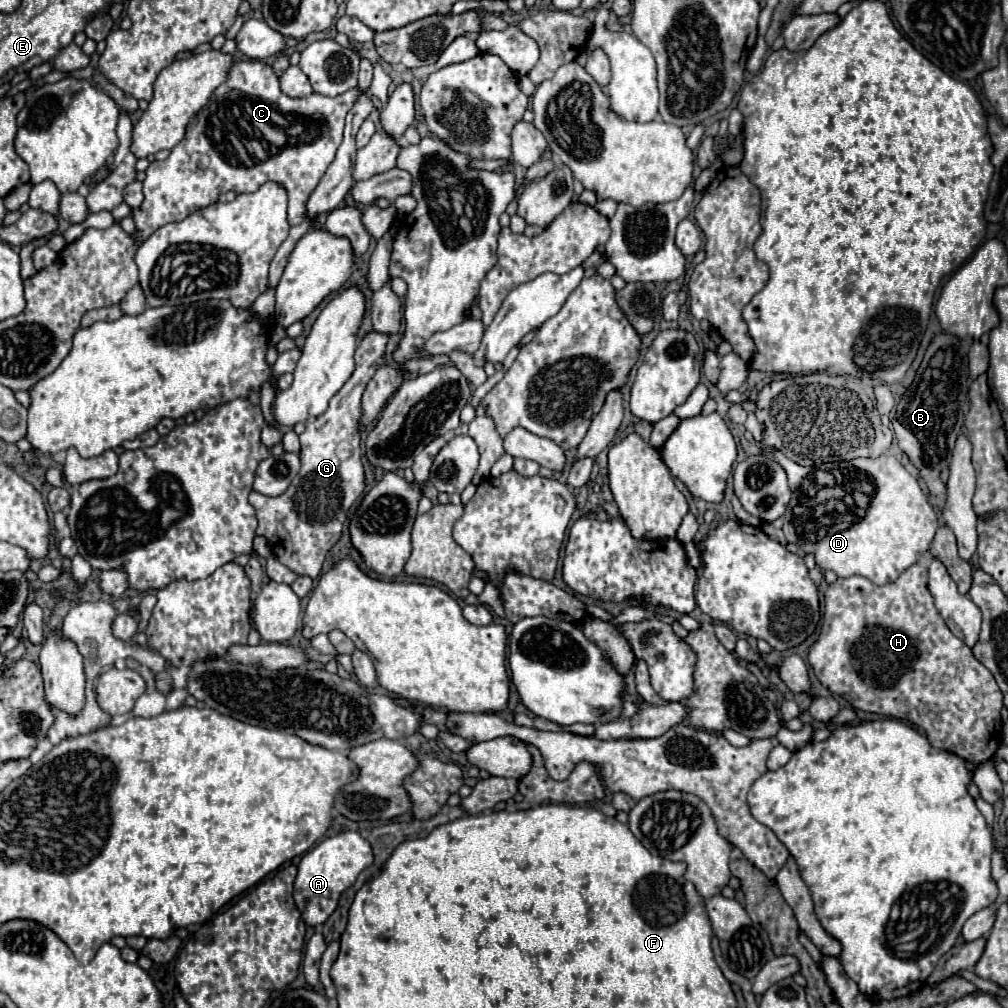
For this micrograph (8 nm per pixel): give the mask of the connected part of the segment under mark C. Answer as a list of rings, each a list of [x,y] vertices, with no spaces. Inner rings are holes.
[[[361,59],[359,69],[359,85],[343,95],[325,97],[319,93],[311,93],[303,99],[287,97],[279,89],[279,79],[273,73],[271,65],[265,61],[237,61],[229,71],[229,79],[219,85],[209,103],[191,119],[187,127],[187,135],[183,141],[171,151],[165,161],[153,161],[147,169],[147,177],[143,181],[145,199],[139,211],[133,211],[137,225],[137,241],[143,243],[151,233],[159,227],[183,221],[187,215],[211,205],[225,191],[235,193],[253,193],[263,183],[275,181],[285,187],[289,197],[289,225],[299,225],[305,219],[305,201],[325,175],[331,165],[337,147],[343,141],[343,125],[345,115],[357,101],[357,95],[371,85],[373,79],[373,63],[369,59]]]

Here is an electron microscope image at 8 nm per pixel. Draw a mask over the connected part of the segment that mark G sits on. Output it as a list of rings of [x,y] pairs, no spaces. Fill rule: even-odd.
[[[371,331],[367,333],[355,351],[355,371],[347,383],[333,395],[329,409],[307,421],[307,429],[301,433],[301,473],[293,485],[279,497],[267,497],[251,491],[249,503],[261,519],[257,535],[267,537],[273,553],[283,565],[299,575],[317,579],[329,549],[337,543],[347,519],[347,511],[355,499],[363,493],[363,463],[359,447],[359,421],[361,421],[361,395],[371,381],[373,373],[385,365],[385,347],[389,335]]]

